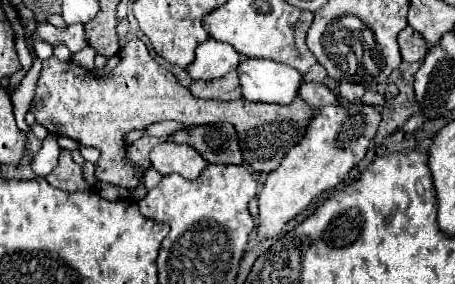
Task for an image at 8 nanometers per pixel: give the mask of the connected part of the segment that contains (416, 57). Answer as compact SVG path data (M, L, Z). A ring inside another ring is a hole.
M406 26L398 34L398 44L400 44L400 52L402 52L404 62L420 62L428 52L428 46L422 40L422 36L418 32L414 32L410 26Z

